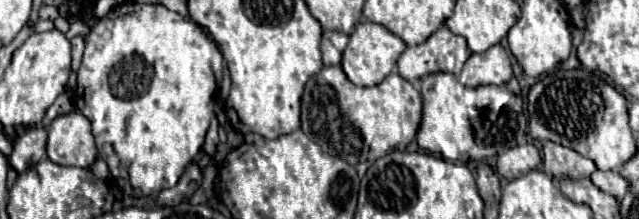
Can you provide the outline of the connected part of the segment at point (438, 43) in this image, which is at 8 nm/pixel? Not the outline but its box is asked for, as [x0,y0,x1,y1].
[398,27,468,81]

